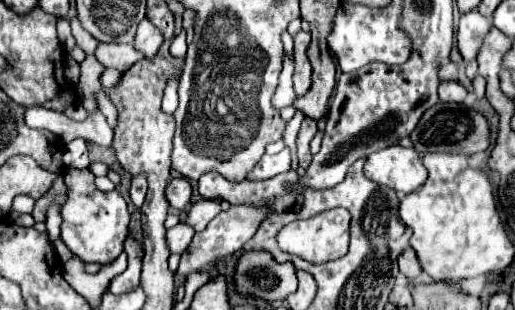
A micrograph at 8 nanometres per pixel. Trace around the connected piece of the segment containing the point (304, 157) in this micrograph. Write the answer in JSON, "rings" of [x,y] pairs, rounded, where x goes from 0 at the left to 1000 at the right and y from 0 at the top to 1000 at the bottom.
{"rings":[[[592,381],[577,439],[577,503],[581,503],[581,535],[596,542],[604,523],[604,490],[600,490],[600,458],[616,426],[616,394],[608,381]]]}

